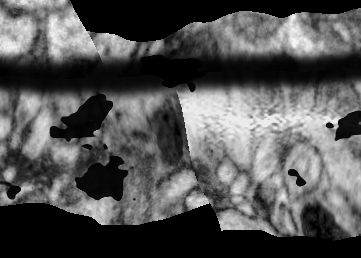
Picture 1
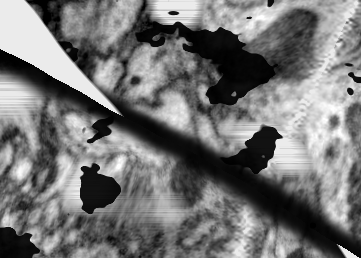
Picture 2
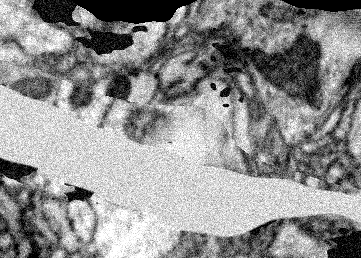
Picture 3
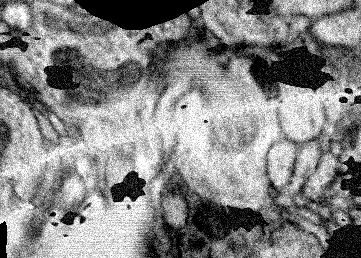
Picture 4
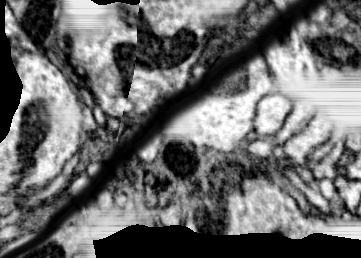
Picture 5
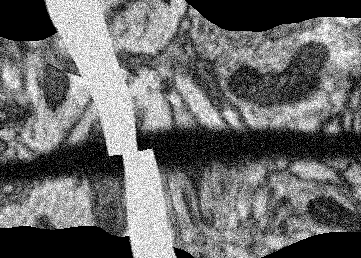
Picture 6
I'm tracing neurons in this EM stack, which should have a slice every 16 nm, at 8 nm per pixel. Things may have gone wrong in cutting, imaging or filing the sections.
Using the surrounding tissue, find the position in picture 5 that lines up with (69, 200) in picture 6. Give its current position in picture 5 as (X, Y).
(250, 204)

